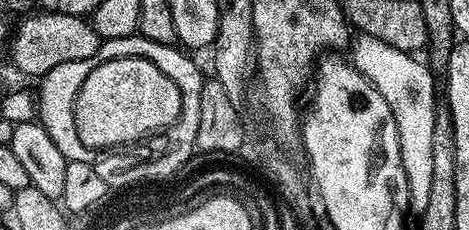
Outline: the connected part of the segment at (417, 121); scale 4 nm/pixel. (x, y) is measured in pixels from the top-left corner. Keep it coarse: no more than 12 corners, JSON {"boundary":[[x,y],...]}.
{"boundary":[[370,34],[350,62],[386,98],[398,130],[408,207],[433,182],[436,80],[411,52]]}

